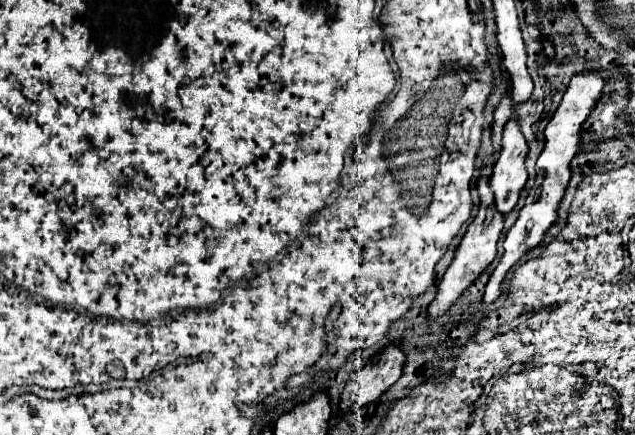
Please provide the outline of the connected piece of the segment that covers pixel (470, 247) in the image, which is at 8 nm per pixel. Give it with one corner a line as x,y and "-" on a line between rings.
489,158
485,160
485,168
481,170
481,178
479,178
479,184
477,184
477,190
479,190
479,196
481,196
481,204
479,204
479,212
475,216
475,220
469,224
465,236
461,238
459,246
457,246
457,252
455,252
455,258
453,262
449,264
443,280
439,282
439,290
437,290
437,296
435,300
429,304
427,308
427,316
429,320
437,320
439,316
443,316
463,294
465,290
481,276
481,272
487,270
487,266
495,260
495,254
497,254
497,240
499,240
499,234
503,230
503,216
495,210
493,206
493,192
489,190
487,186
487,180
491,176
491,168
493,168
493,162
495,158

